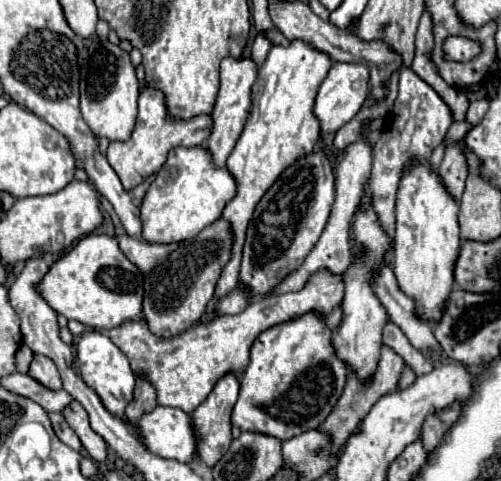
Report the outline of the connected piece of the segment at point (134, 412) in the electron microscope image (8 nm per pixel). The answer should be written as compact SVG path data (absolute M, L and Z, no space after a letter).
M137 376L135 398L133 398L133 402L127 406L125 416L127 416L131 422L137 422L137 418L139 418L141 414L151 412L155 406L157 406L157 394L155 394L153 384L151 384L147 378Z

